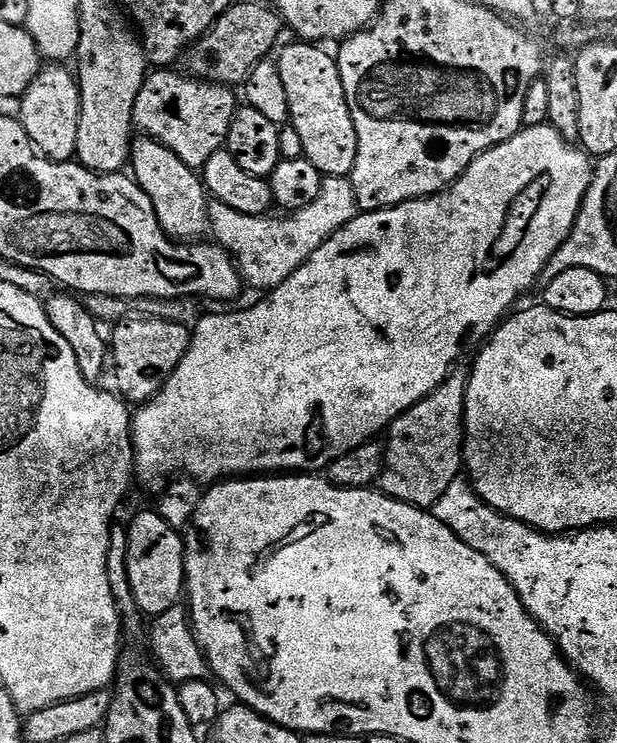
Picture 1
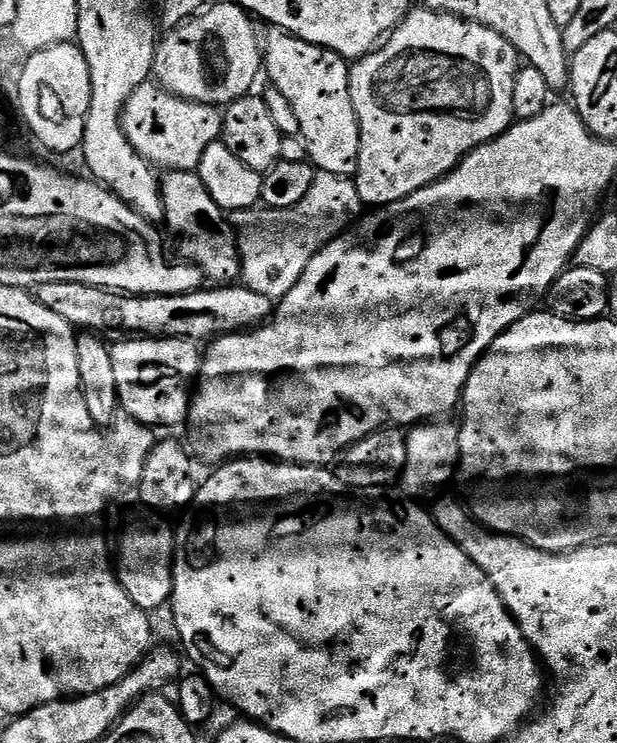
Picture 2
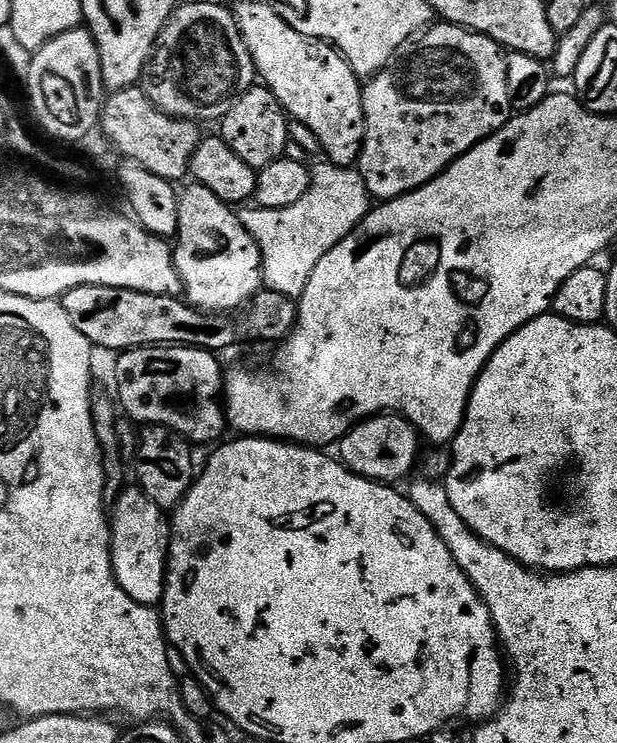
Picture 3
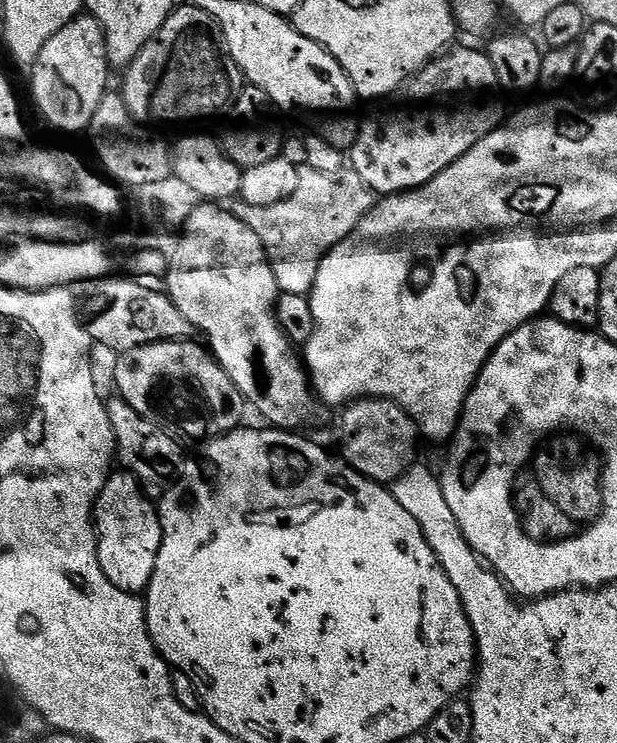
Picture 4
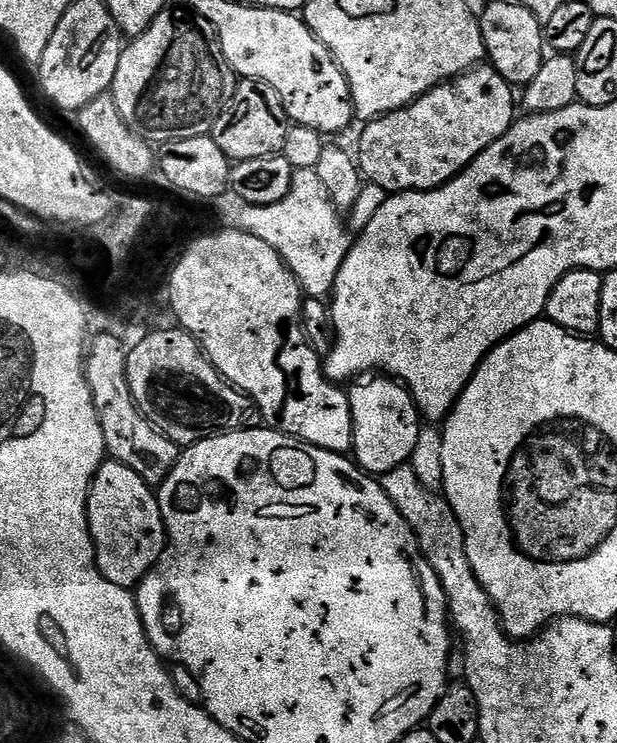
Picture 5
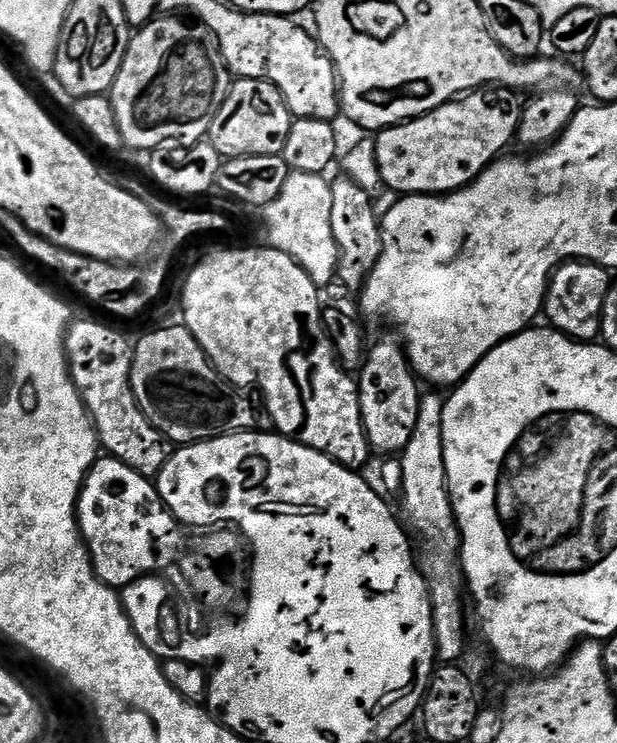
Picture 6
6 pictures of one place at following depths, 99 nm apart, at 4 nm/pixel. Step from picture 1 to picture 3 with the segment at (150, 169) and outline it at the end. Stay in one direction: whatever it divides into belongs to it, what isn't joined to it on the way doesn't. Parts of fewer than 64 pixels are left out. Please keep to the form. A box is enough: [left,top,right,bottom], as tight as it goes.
[172,183,262,314]

